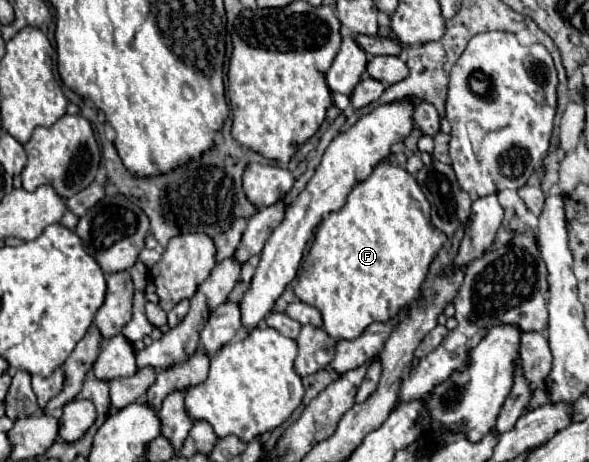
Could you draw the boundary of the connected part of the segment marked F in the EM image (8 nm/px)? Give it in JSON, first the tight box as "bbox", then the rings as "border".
{"bbox":[294,161,446,339],"border":[[[384,161],[384,163],[378,163],[378,165],[374,167],[374,171],[370,173],[368,179],[364,179],[364,181],[360,181],[360,183],[356,183],[356,185],[352,187],[352,191],[348,193],[346,203],[344,203],[342,209],[332,211],[332,213],[318,225],[318,231],[316,231],[316,235],[314,235],[314,243],[312,243],[312,247],[310,247],[310,251],[308,251],[304,263],[302,263],[302,269],[300,269],[300,273],[298,273],[298,283],[294,283],[294,293],[296,293],[296,297],[298,297],[300,301],[316,307],[316,309],[322,313],[324,329],[326,329],[326,333],[328,333],[330,337],[334,337],[334,339],[356,339],[370,323],[390,319],[392,315],[400,313],[406,305],[412,303],[412,299],[416,299],[416,297],[420,295],[418,291],[420,291],[420,287],[422,287],[422,283],[424,283],[424,279],[426,279],[426,275],[428,275],[430,263],[434,261],[436,253],[442,249],[444,243],[446,243],[446,235],[432,225],[432,221],[430,221],[430,203],[428,203],[426,195],[422,193],[420,185],[416,183],[416,179],[414,179],[406,169],[402,169],[400,165],[390,165],[390,163]]]}

